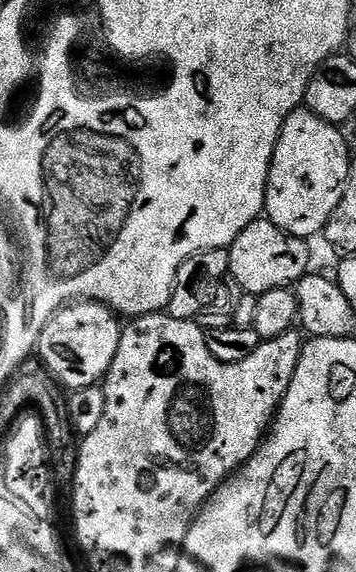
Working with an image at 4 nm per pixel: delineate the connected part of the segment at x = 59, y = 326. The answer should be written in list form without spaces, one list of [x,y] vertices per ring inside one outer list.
[[[78,300],[68,306],[62,306],[50,318],[43,332],[36,335],[37,354],[45,361],[44,369],[62,387],[65,385],[69,390],[78,390],[96,386],[111,368],[115,352],[119,352],[122,329],[122,319],[103,303]]]

